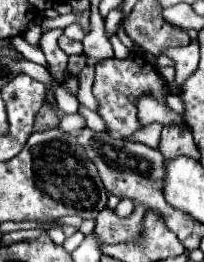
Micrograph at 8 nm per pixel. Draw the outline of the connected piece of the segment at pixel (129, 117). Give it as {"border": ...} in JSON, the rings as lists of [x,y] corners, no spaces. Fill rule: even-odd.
{"border":[[[131,54],[125,60],[119,58],[105,58],[95,64],[95,82],[93,82],[93,96],[97,98],[97,114],[103,118],[109,132],[117,132],[117,136],[131,136],[143,126],[137,120],[137,100],[143,96],[153,96],[155,100],[165,104],[165,98],[169,96],[169,84],[165,78],[145,60]],[[135,98],[135,102],[131,102]]]}

